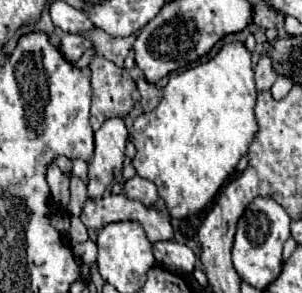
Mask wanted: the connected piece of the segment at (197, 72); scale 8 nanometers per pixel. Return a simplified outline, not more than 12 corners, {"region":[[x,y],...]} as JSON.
{"region":[[235,42],[133,122],[137,176],[203,212],[259,130]]}

